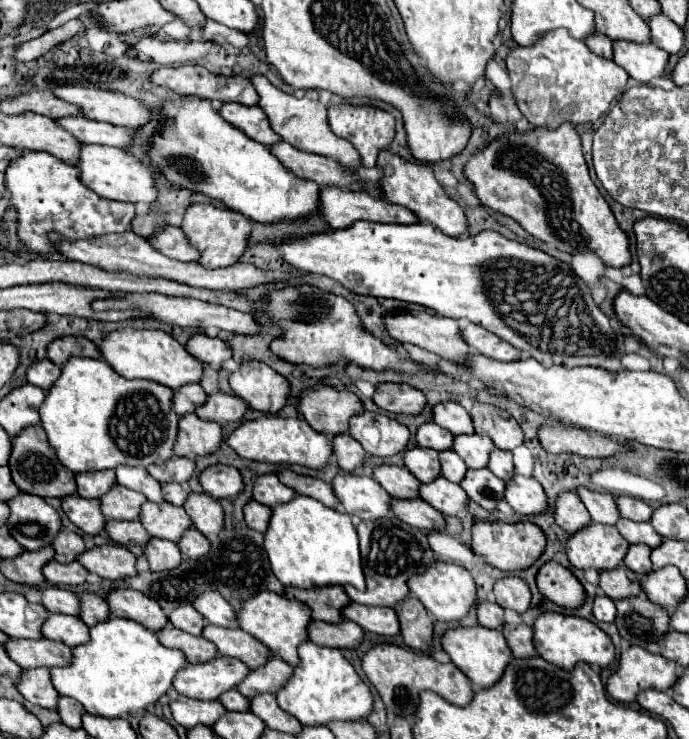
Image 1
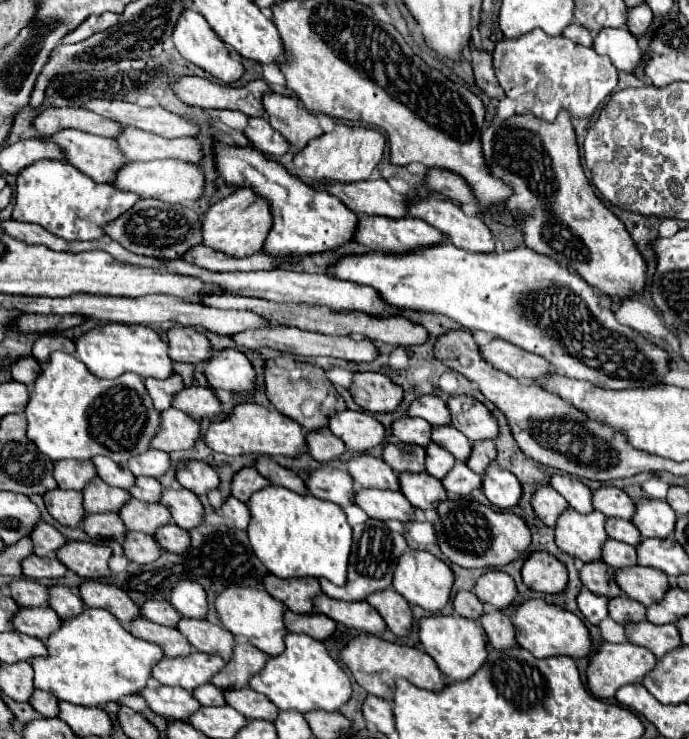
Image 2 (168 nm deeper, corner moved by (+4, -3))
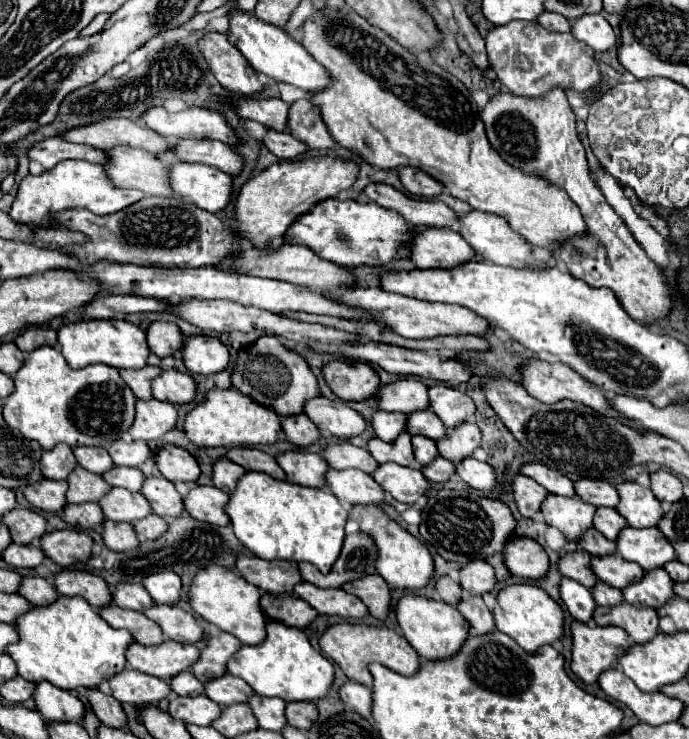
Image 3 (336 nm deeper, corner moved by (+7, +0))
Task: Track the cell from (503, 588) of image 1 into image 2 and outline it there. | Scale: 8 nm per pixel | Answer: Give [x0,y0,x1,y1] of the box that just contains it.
[474,571,516,609]

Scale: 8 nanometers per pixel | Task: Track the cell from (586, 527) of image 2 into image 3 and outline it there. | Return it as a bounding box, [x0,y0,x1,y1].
[543,496,595,542]

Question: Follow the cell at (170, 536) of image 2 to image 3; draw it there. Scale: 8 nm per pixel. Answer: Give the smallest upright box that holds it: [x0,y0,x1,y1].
[133,514,169,540]

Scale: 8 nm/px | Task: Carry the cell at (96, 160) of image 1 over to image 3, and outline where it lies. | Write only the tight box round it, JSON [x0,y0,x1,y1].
[169,162,231,212]

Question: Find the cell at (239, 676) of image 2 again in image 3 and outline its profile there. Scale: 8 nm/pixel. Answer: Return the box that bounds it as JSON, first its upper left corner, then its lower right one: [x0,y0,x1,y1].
[193,632,243,684]

